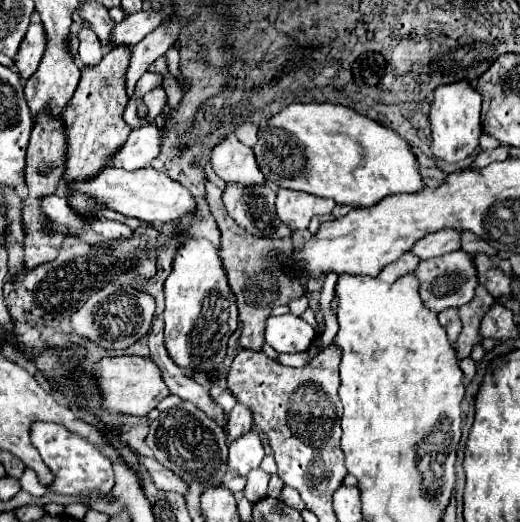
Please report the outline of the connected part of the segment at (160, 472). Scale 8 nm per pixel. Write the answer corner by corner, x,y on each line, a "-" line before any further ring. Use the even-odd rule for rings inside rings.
140,455
140,463
144,463
144,469
152,475
152,481
154,481
154,485
156,485
158,489
186,495
186,487
184,487
184,483
182,483
182,479
174,477
174,473
168,471
166,467
162,467
158,461

